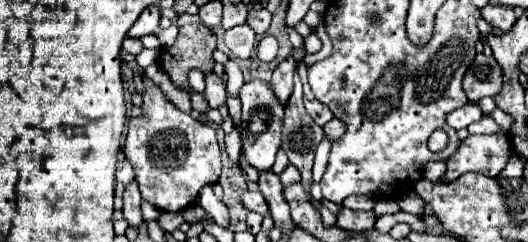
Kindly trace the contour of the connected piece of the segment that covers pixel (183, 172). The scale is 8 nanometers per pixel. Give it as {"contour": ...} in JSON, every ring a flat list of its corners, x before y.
{"contour":[[156,87,142,93,142,115,130,119,124,143,126,161,134,167,142,199,162,211,180,211,194,205,200,189,206,183,216,183,220,177,220,147,210,125,192,119,176,109,166,95]]}

